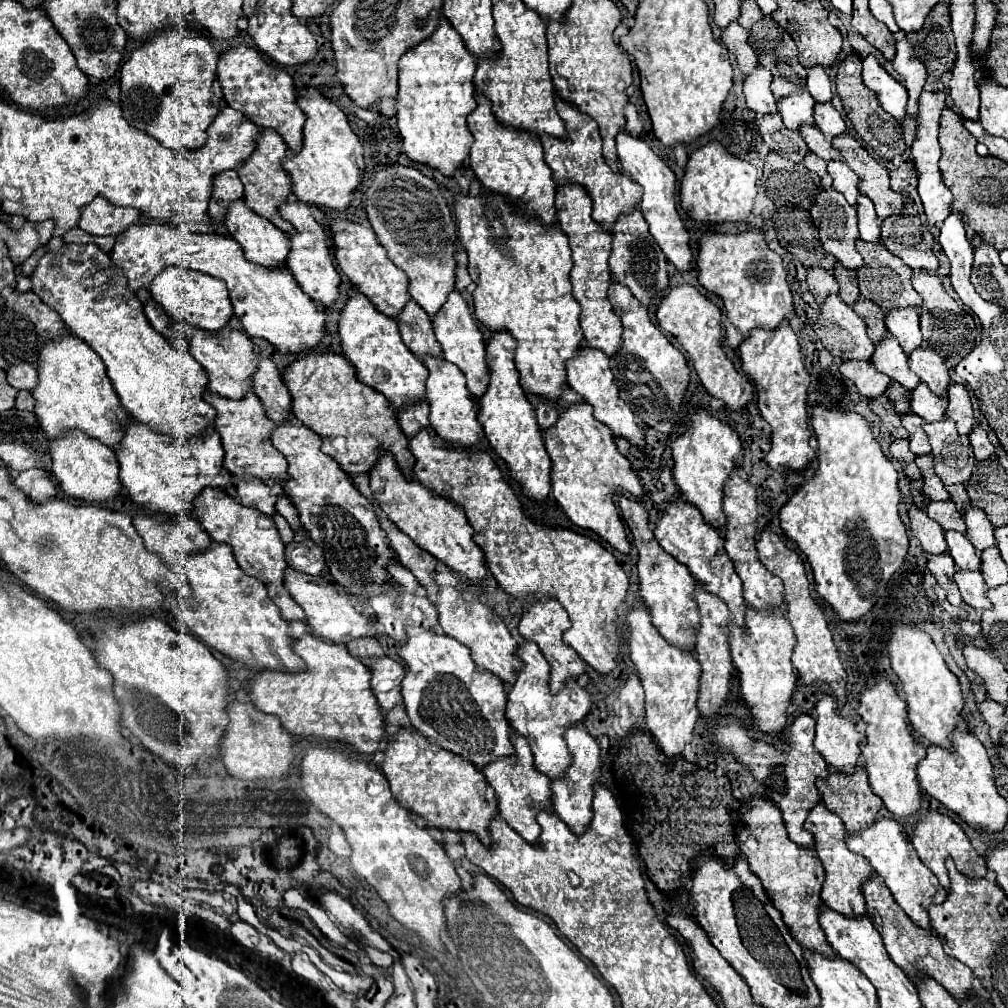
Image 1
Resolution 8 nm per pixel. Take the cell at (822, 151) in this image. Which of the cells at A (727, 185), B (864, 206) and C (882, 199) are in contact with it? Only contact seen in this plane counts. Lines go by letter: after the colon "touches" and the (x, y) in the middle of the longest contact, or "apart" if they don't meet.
A: apart
B: apart
C: touches (836, 149)

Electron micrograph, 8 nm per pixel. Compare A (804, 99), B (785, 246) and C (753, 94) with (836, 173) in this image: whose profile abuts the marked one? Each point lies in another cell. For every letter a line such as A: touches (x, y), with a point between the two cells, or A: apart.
A: apart
B: apart
C: apart

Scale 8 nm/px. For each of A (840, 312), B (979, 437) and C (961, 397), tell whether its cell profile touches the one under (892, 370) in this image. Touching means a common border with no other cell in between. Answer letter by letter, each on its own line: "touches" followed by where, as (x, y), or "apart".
A: touches (873, 352)
B: apart
C: apart

